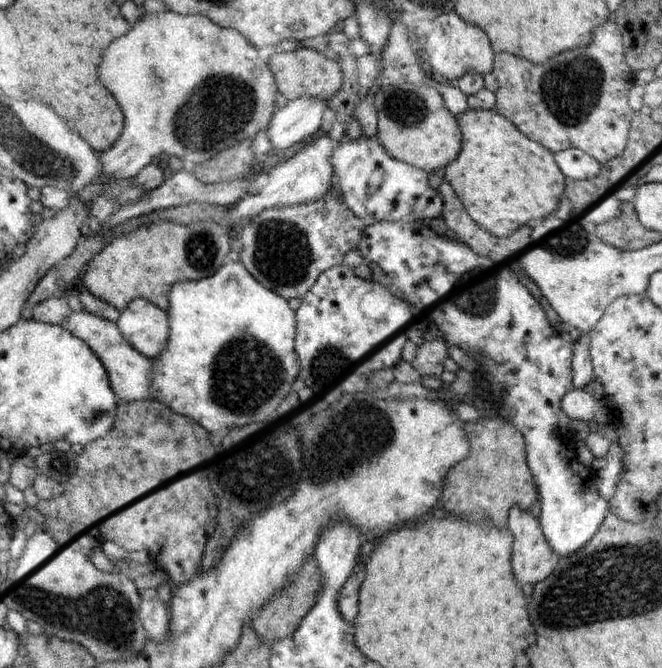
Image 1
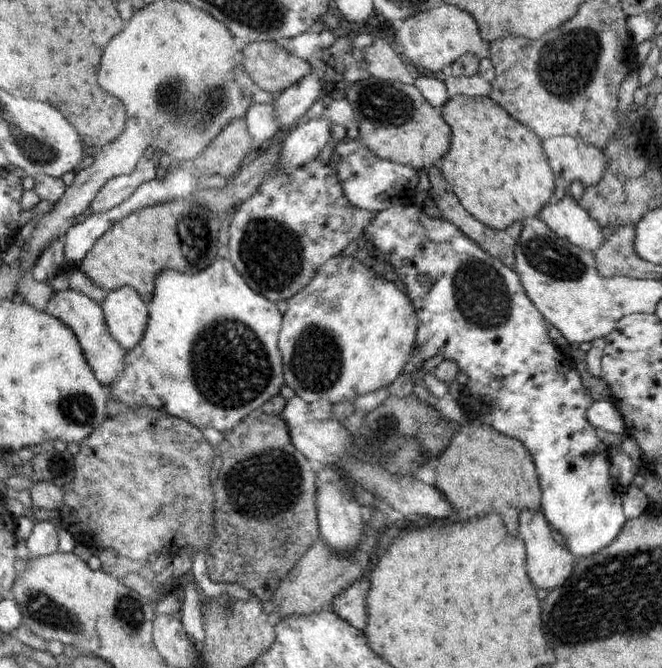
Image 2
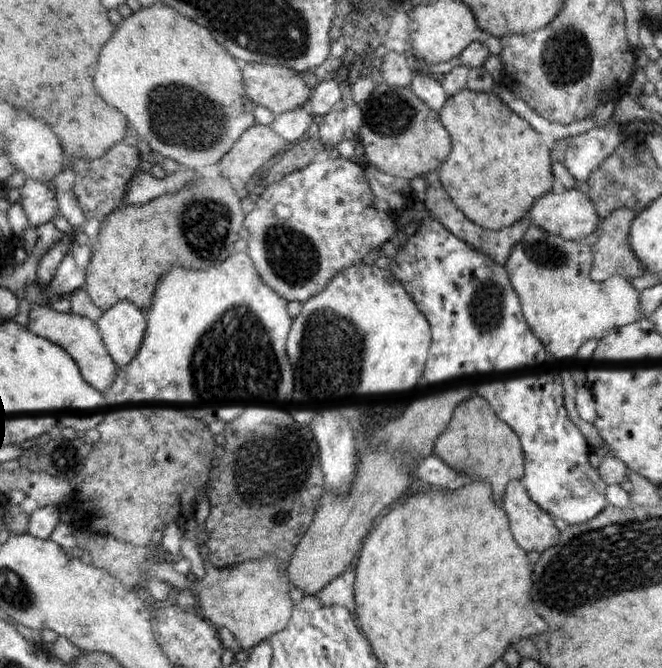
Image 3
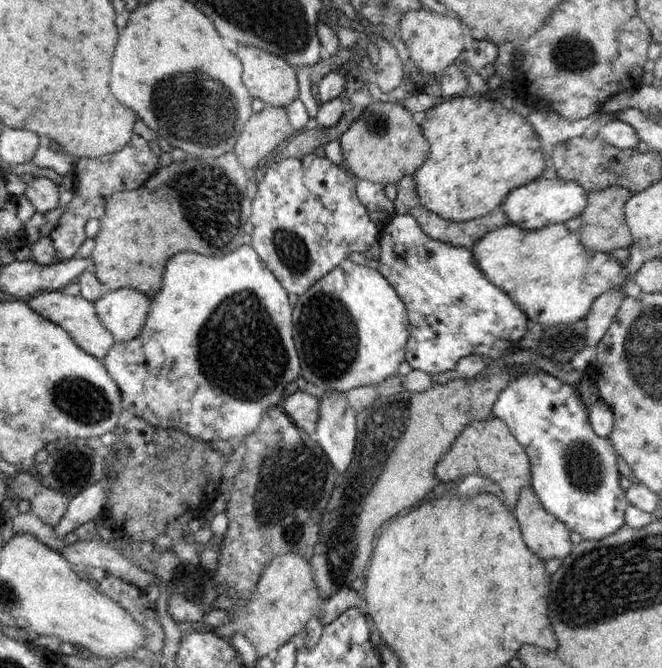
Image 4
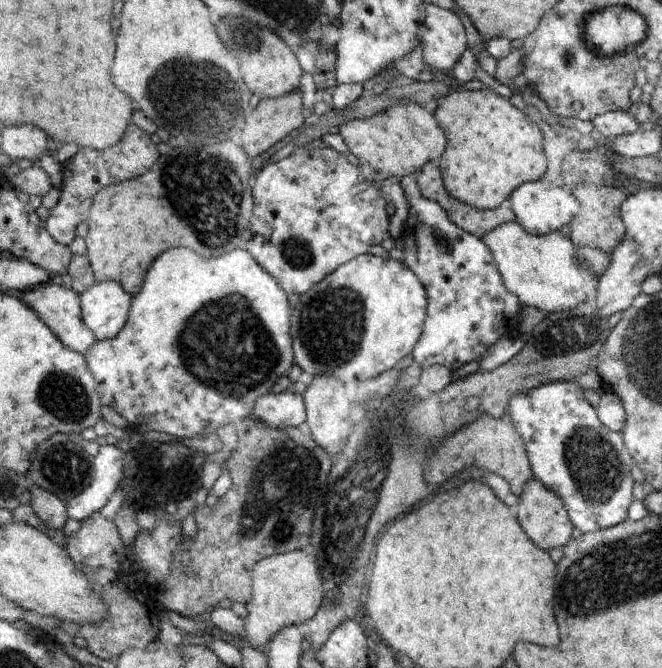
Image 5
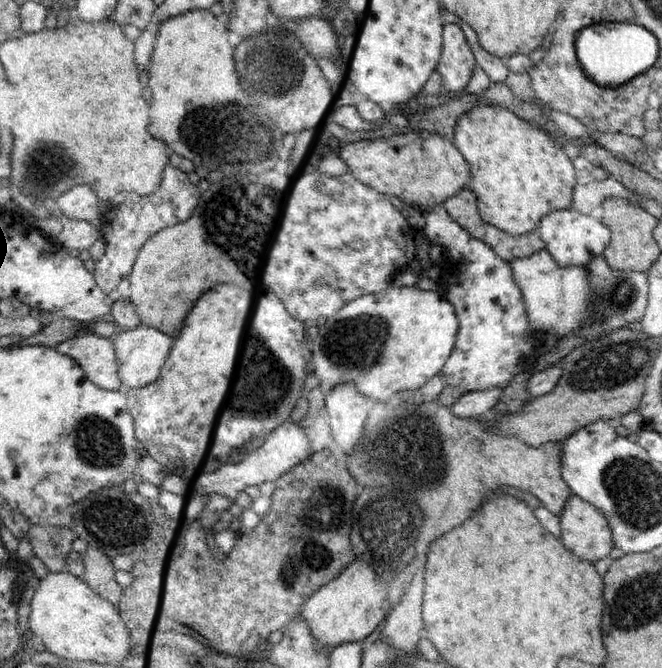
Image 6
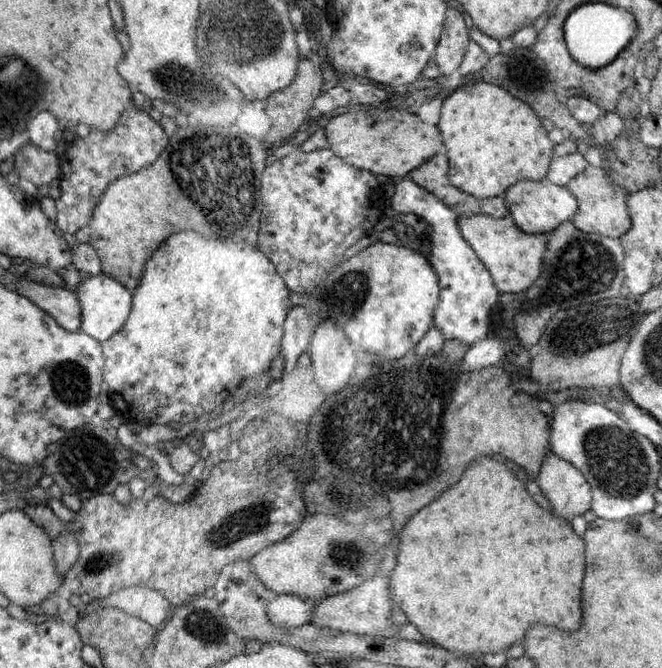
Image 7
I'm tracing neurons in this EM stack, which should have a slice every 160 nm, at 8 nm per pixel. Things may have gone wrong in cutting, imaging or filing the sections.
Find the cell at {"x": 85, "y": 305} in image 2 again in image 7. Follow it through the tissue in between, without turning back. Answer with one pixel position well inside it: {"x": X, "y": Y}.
{"x": 60, "y": 302}

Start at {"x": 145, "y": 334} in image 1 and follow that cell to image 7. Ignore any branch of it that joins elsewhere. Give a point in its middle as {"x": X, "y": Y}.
{"x": 105, "y": 303}

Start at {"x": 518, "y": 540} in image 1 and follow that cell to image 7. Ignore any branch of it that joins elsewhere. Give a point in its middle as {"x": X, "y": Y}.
{"x": 561, "y": 482}

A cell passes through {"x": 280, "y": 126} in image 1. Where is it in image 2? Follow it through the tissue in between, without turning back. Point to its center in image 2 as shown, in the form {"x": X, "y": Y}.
{"x": 292, "y": 105}

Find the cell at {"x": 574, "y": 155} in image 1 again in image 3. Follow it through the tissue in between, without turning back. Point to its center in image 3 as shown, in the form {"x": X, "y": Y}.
{"x": 580, "y": 156}

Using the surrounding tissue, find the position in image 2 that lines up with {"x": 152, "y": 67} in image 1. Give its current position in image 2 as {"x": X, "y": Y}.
{"x": 146, "y": 63}

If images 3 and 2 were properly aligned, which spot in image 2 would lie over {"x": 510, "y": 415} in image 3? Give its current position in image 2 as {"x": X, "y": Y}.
{"x": 520, "y": 433}

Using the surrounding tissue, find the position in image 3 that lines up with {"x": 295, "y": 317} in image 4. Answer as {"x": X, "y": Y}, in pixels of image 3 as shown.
{"x": 296, "y": 328}

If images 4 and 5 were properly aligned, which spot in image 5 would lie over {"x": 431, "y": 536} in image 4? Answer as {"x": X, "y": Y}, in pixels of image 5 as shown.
{"x": 430, "y": 543}

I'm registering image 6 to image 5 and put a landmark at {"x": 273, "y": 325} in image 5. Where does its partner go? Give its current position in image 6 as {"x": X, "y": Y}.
{"x": 291, "y": 355}

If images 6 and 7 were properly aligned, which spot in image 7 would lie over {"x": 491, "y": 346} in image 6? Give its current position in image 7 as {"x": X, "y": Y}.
{"x": 465, "y": 311}

